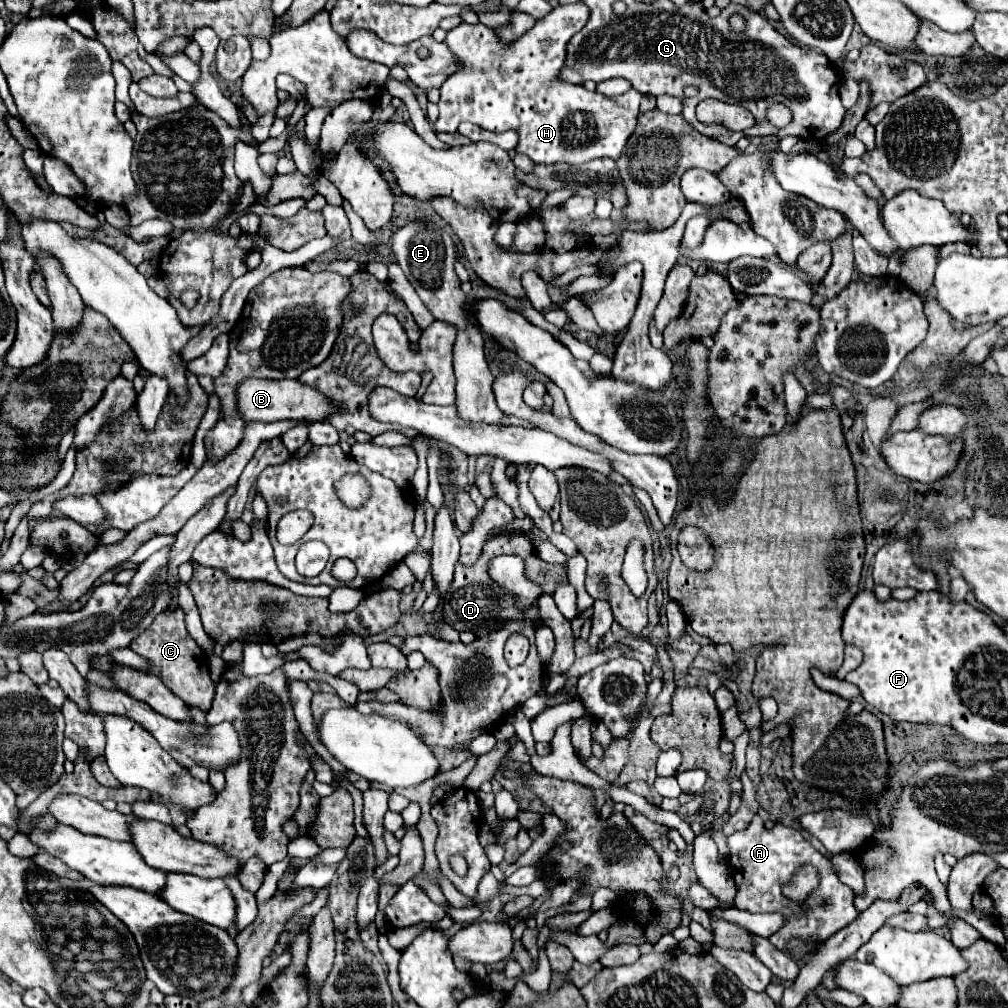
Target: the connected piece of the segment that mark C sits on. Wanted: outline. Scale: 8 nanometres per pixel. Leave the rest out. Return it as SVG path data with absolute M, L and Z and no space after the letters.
M183 611L175 613L161 613L155 617L149 629L145 629L137 639L131 649L153 665L155 673L161 673L163 683L181 699L185 699L187 705L197 705L199 709L207 711L213 703L215 697L215 683L209 677L209 667L207 667L207 655L203 649L197 647L197 643L189 637L185 623L183 623Z

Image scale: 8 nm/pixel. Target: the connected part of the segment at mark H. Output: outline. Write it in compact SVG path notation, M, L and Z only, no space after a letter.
M583 3L557 5L511 43L503 43L483 23L461 23L447 31L445 45L457 57L459 67L441 85L435 131L455 133L463 121L489 131L513 129L519 135L515 151L527 155L537 165L583 165L599 157L617 161L631 133L635 133L643 95L629 89L623 95L607 97L559 77L567 57L567 43L583 29L587 17L589 9Z

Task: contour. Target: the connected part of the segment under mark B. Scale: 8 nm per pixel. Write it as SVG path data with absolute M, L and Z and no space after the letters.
M243 379L237 389L237 411L243 421L281 421L281 419L307 419L307 421L325 421L335 407L313 387L301 385L297 379Z

